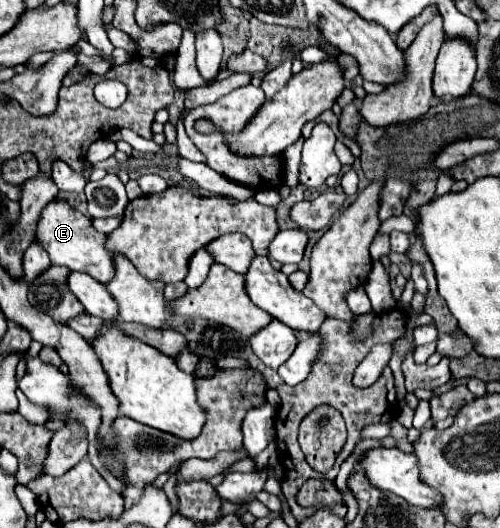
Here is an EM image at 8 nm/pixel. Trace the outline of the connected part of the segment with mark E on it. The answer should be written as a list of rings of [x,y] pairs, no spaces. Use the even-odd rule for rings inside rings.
[[[53,200],[51,204],[47,204],[37,224],[37,242],[47,250],[53,264],[67,266],[77,272],[85,272],[101,284],[107,284],[115,276],[113,254],[105,248],[105,238],[107,234],[97,232],[93,228],[91,218],[83,216],[81,212],[73,210],[67,202],[61,200]]]

